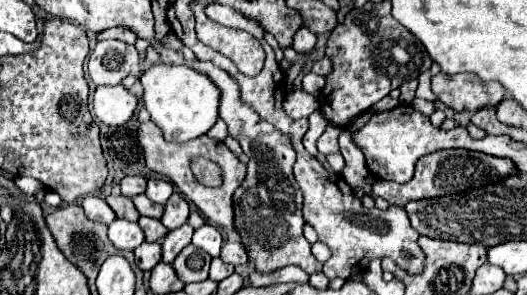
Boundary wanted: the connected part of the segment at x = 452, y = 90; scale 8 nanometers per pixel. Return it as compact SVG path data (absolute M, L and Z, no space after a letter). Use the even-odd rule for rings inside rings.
M439 72L433 76L433 94L447 104L449 108L463 112L463 110L479 110L483 106L495 106L503 100L505 88L501 84L483 84L475 74L455 74L449 76Z

